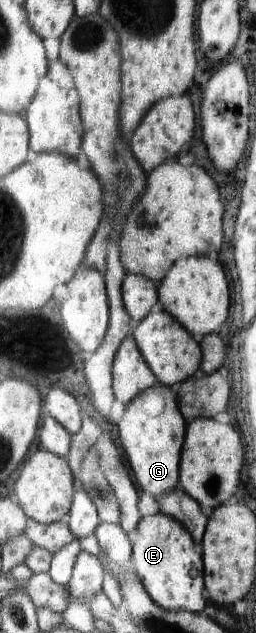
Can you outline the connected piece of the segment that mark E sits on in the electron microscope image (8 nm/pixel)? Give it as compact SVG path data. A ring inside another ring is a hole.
M163 513L142 517L132 538L135 573L155 605L165 611L202 614L207 606L202 555L196 551L189 531L177 519Z

